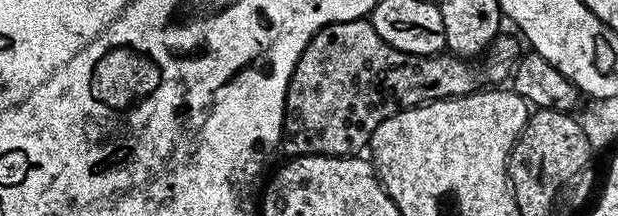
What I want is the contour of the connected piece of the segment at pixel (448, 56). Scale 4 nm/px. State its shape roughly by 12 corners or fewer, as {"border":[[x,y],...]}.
{"border":[[367,18],[311,37],[282,153],[355,156],[377,124],[502,87],[514,33],[478,61],[401,52]]}

